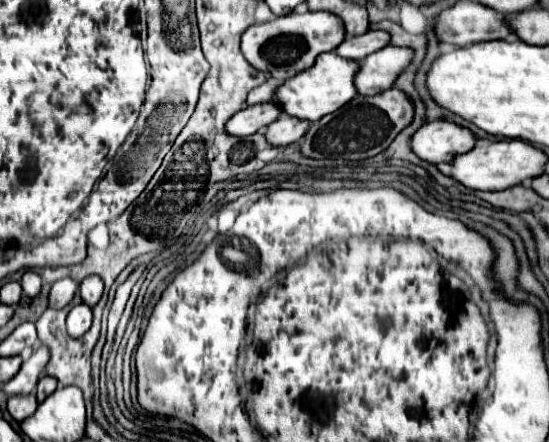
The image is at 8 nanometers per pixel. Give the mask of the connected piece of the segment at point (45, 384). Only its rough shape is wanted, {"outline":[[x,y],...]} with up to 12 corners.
{"outline":[[42,375],[38,381],[38,403],[56,389],[54,377]]}

